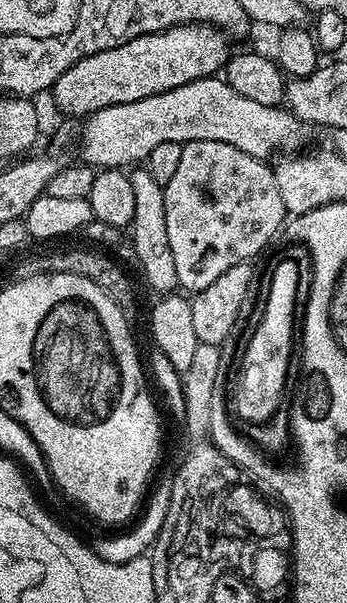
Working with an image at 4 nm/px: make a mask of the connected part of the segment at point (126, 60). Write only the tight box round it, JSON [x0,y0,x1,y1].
[50,24,230,118]

